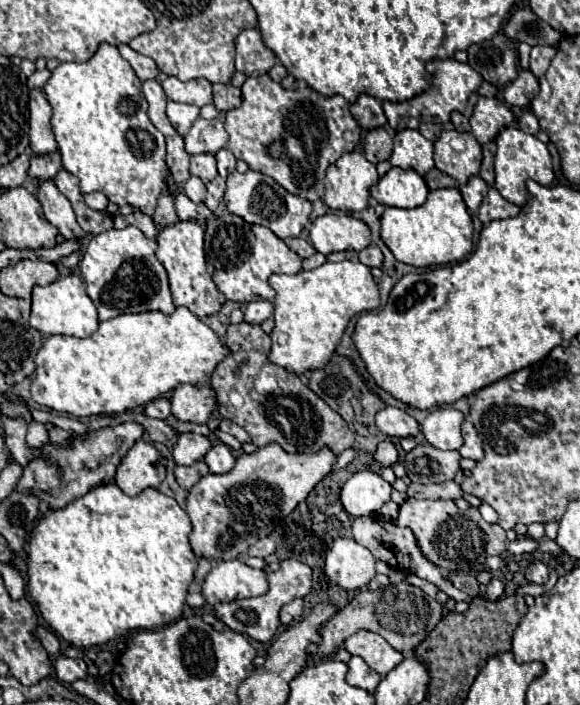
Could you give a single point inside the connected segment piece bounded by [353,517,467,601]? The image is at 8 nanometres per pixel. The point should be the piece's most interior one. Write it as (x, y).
(397, 547)

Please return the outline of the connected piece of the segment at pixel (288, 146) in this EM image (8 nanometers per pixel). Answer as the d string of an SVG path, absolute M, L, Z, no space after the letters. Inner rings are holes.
M269 75L247 77L241 91L243 91L241 107L225 113L225 129L229 133L227 149L237 159L245 161L249 169L273 177L289 193L299 195L307 201L317 201L325 193L323 177L327 167L335 163L341 155L355 151L361 141L361 129L349 113L349 103L341 95L325 97L307 87L305 83L301 83L295 91L283 89L281 83L275 83Z

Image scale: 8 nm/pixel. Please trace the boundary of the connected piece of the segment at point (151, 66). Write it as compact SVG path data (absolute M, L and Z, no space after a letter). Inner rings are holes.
M119 45L119 51L121 51L123 59L133 67L133 71L137 73L137 77L139 77L141 81L157 79L159 67L157 67L157 63L155 63L151 57L145 57L145 55L135 53L129 45Z

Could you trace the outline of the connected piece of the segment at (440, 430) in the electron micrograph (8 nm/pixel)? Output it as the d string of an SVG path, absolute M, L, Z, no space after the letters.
M439 407L427 415L427 419L421 425L421 431L429 445L443 451L451 451L463 445L461 423L463 423L461 411L451 407Z

